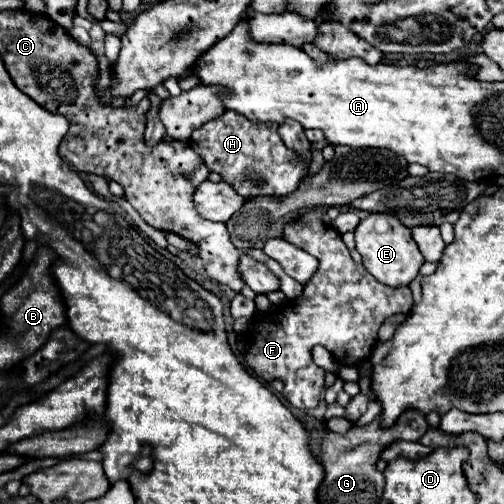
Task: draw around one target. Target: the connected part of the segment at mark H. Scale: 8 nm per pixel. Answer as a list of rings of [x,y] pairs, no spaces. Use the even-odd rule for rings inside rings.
[[[224,112],[218,120],[212,120],[198,128],[188,146],[202,158],[210,172],[222,176],[240,196],[288,196],[292,194],[300,180],[308,176],[308,164],[290,148],[284,146],[278,136],[276,124],[256,124],[238,112]]]

